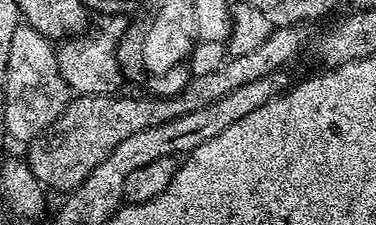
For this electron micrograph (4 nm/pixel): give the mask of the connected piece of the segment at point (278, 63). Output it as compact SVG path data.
M300 26L283 27L273 27L272 33L266 38L266 42L262 43L262 46L258 46L250 54L228 58L224 68L218 69L217 72L204 72L201 76L193 75L189 84L180 93L173 96L139 100L136 96L109 94L106 96L77 95L75 98L69 99L64 107L64 112L57 120L27 145L26 159L34 178L38 178L38 182L44 185L45 189L52 191L53 188L54 191L60 192L59 194L73 192L87 178L90 170L94 170L94 166L98 166L98 162L105 160L116 149L118 142L126 142L126 138L130 138L130 134L138 134L138 130L146 130L150 126L170 122L170 118L182 118L182 114L190 114L202 106L207 106L209 102L218 102L218 98L222 98L222 94L230 94L230 90L235 90L238 86L246 86L246 82L254 82L258 78L266 78L266 74L281 71L292 56L299 54L300 47L304 44L305 32L305 29Z

